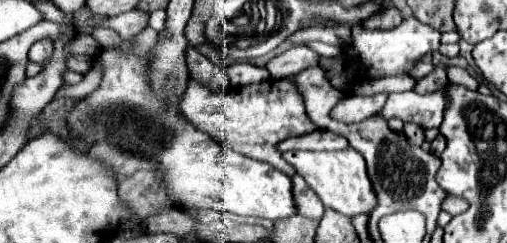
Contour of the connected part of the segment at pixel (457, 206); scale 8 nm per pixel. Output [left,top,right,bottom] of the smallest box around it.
[442,197,468,215]

